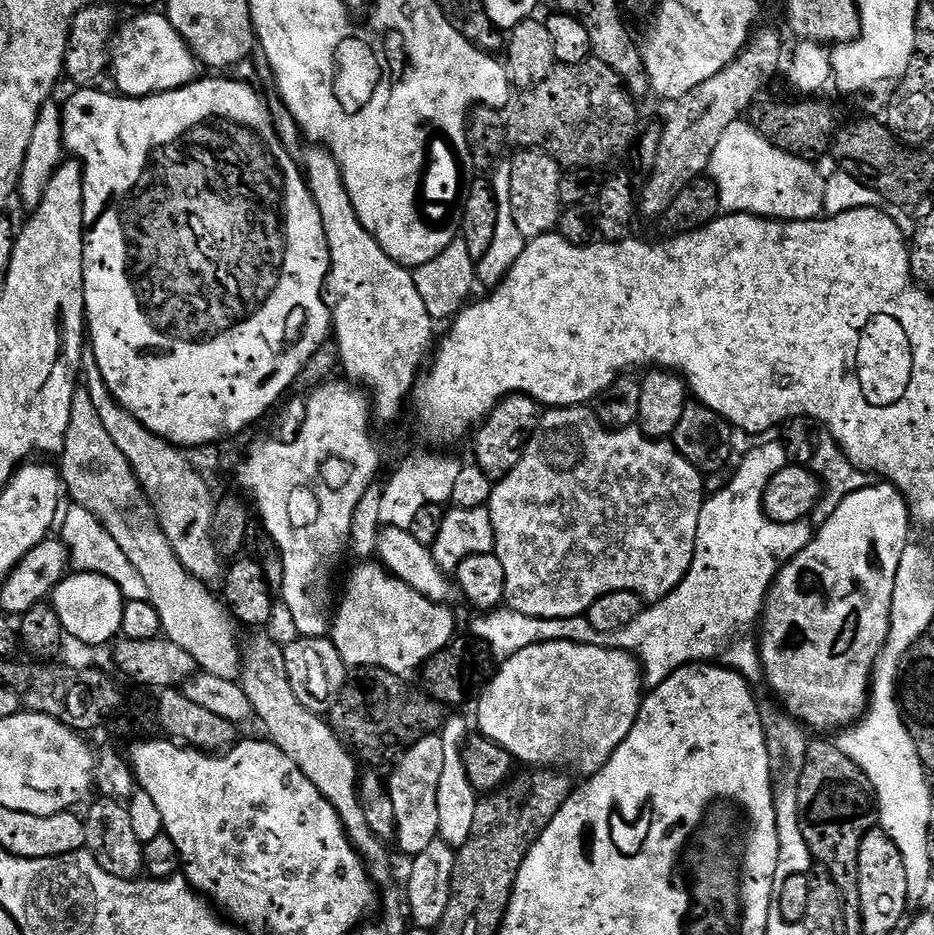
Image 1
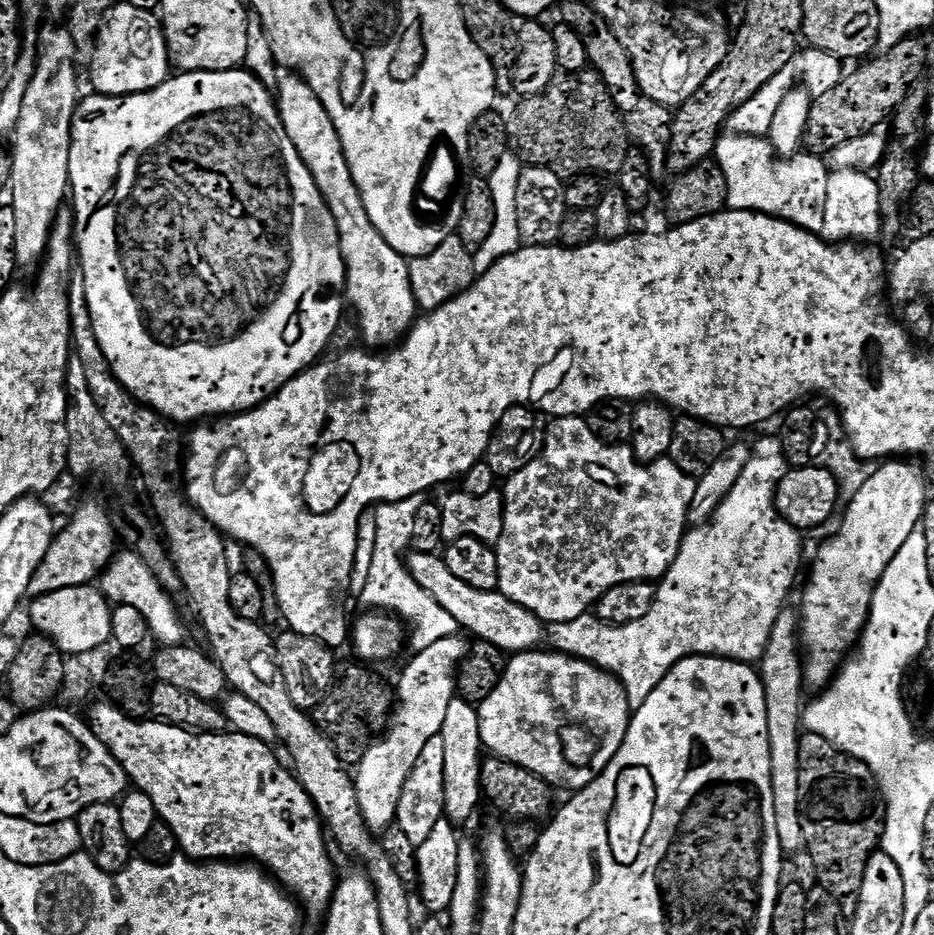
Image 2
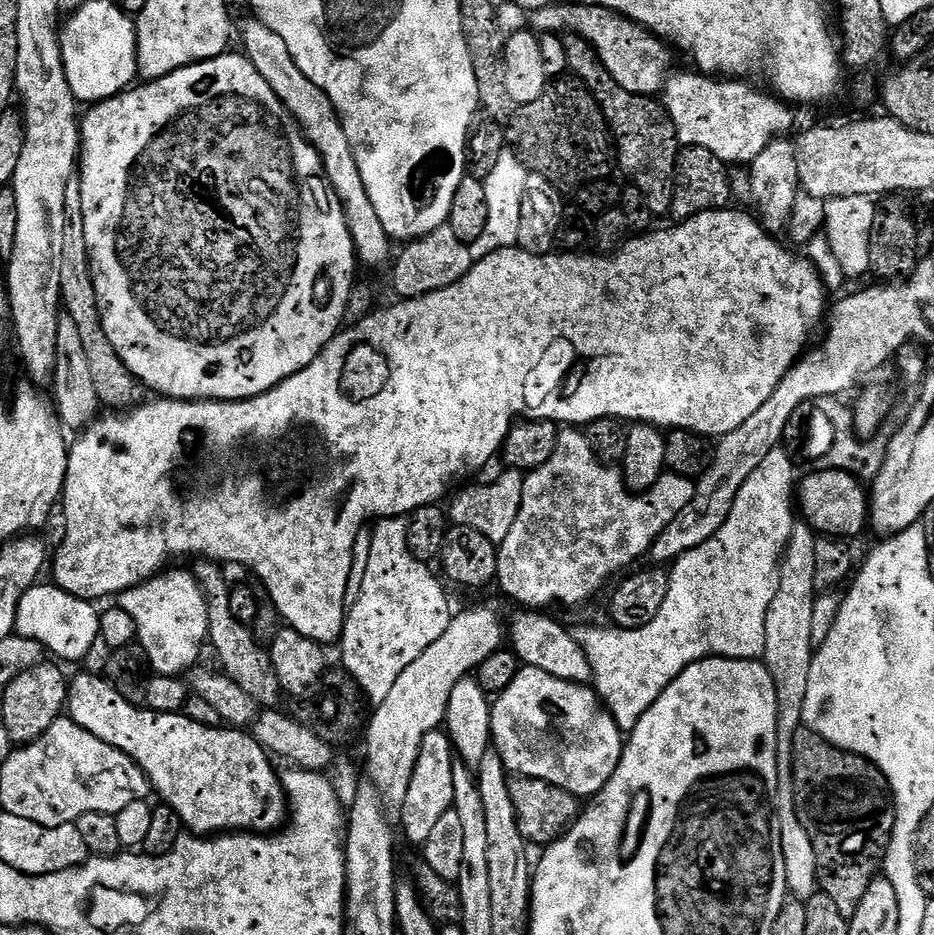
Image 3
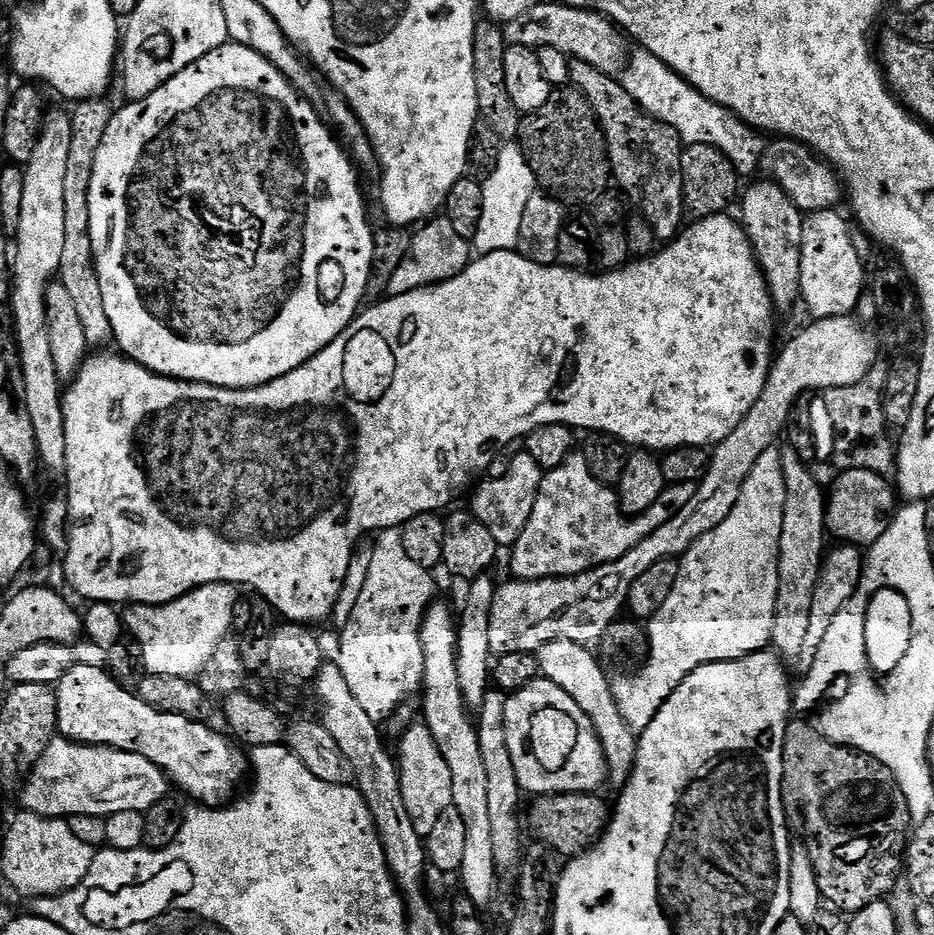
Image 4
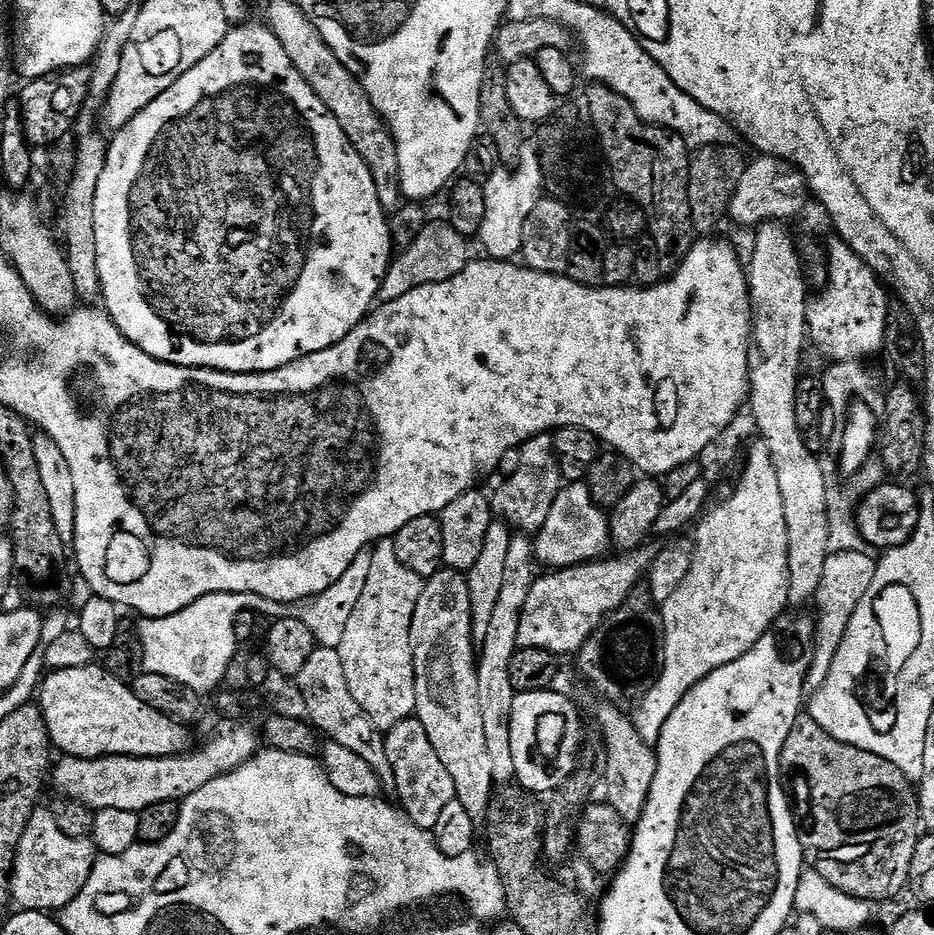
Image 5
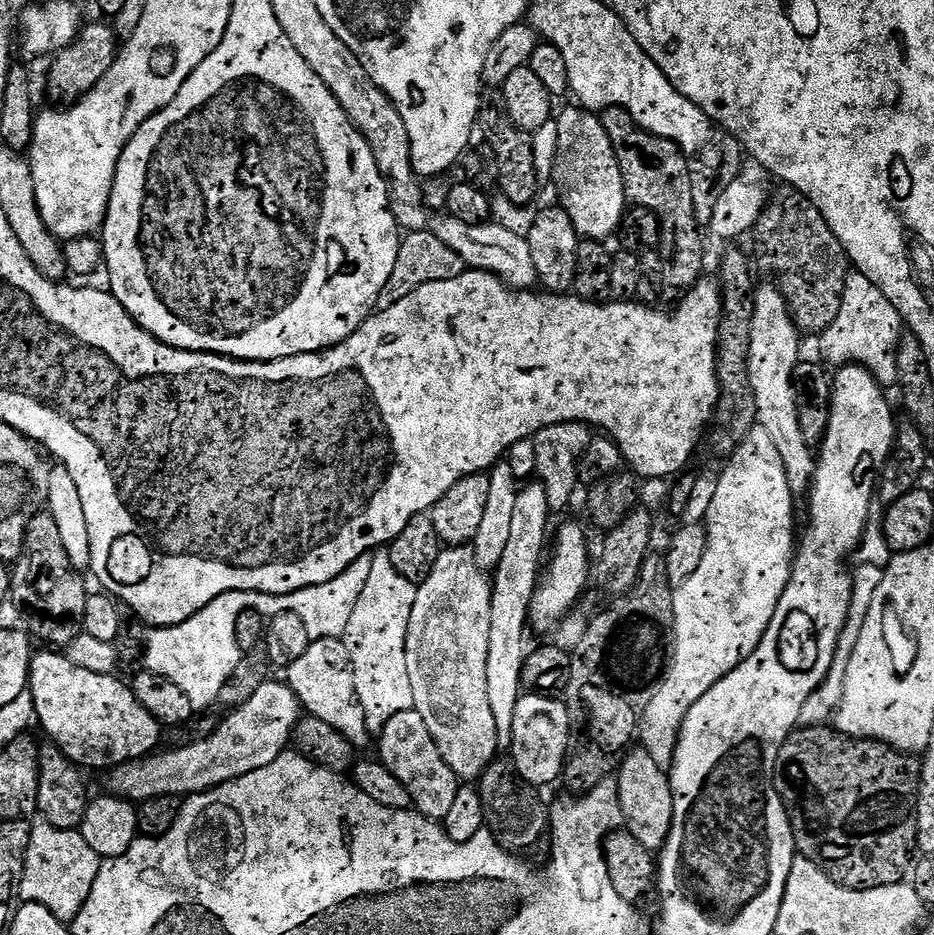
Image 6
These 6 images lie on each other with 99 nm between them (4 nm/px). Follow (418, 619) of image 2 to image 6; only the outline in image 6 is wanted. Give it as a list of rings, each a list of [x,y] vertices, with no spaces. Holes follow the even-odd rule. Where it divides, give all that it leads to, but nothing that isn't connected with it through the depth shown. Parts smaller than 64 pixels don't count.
[[[388,550],[377,551],[372,556],[370,579],[362,589],[358,606],[354,606],[354,615],[350,618],[350,626],[346,626],[346,634],[342,638],[350,654],[354,670],[354,686],[358,690],[358,698],[366,714],[366,726],[372,734],[379,734],[386,726],[386,722],[394,718],[394,714],[414,709],[414,689],[410,686],[410,674],[406,674],[406,634],[410,626],[410,610],[414,610],[416,590],[417,585],[411,584],[394,568]]]

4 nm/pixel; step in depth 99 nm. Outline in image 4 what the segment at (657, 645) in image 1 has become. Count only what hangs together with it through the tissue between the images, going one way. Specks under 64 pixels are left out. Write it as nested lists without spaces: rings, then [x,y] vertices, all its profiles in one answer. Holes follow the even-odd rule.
[[[779,447],[767,448],[754,462],[754,470],[746,478],[742,486],[742,494],[738,494],[738,502],[734,510],[730,510],[730,518],[722,522],[710,534],[702,534],[690,550],[679,557],[680,569],[678,582],[674,582],[674,590],[670,590],[670,598],[662,605],[662,610],[647,621],[648,658],[633,676],[620,676],[612,680],[612,693],[618,702],[618,710],[622,718],[634,725],[637,733],[644,732],[646,726],[662,710],[666,698],[678,690],[681,682],[698,666],[740,660],[751,652],[765,651],[772,642],[774,626],[774,610],[778,598],[778,562],[780,561],[780,535],[782,534],[782,510],[786,506],[786,482],[780,461],[782,452]]]

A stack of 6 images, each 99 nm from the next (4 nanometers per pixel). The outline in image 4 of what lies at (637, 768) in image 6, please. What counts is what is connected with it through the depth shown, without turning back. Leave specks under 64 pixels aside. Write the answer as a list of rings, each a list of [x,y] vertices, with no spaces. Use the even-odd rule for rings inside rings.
[[[555,640],[546,642],[546,646],[542,646],[539,652],[535,653],[535,657],[540,663],[540,676],[546,680],[552,680],[554,686],[566,690],[566,694],[570,694],[570,698],[574,698],[574,702],[582,706],[586,718],[590,718],[602,742],[602,750],[608,767],[607,783],[609,785],[612,783],[613,789],[619,790],[624,787],[634,770],[638,736],[633,725],[626,718],[622,718],[618,710],[618,702],[612,693],[612,680],[604,673],[603,666],[605,665],[598,659],[597,653],[595,651],[592,653],[592,651],[591,647],[578,642]]]

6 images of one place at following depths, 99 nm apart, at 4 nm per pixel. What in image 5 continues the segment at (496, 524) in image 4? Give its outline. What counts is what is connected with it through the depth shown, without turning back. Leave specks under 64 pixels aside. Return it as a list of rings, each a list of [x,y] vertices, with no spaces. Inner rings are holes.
[[[551,435],[531,436],[519,447],[521,461],[518,470],[503,481],[496,493],[491,493],[492,511],[503,523],[524,534],[535,534],[544,525],[554,498],[560,493],[562,477],[556,461]]]

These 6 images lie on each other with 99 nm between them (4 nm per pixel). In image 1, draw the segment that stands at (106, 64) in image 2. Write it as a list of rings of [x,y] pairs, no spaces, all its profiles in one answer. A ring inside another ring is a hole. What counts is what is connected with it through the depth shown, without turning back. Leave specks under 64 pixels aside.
[[[148,10],[137,20],[132,20],[129,24],[121,23],[114,37],[114,43],[110,49],[110,72],[116,75],[116,84],[121,93],[125,96],[155,96],[158,92],[169,92],[178,90],[182,86],[192,83],[197,79],[198,61],[195,54],[188,49],[188,43],[174,30],[174,26],[169,22],[167,15],[159,11]]]

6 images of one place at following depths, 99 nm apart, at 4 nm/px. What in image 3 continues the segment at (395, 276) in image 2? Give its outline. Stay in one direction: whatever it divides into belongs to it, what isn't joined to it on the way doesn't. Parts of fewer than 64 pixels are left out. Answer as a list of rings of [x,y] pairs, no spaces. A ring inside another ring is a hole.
[[[249,18],[244,25],[239,25],[238,40],[244,43],[243,55],[256,67],[258,74],[270,82],[270,90],[278,94],[282,106],[296,119],[296,124],[305,138],[315,146],[320,161],[324,164],[324,174],[336,197],[344,204],[346,226],[352,235],[356,254],[361,265],[369,264],[376,268],[379,264],[387,265],[393,255],[393,241],[382,230],[382,221],[370,202],[370,194],[366,194],[366,186],[362,182],[362,173],[358,170],[358,162],[354,162],[354,154],[350,150],[350,142],[346,138],[346,130],[340,121],[340,115],[334,110],[330,98],[302,70],[298,70],[298,62],[290,58],[290,50],[286,50],[286,42],[270,30],[262,21]],[[392,252],[392,253],[391,253]],[[388,255],[389,260],[388,260]],[[388,260],[388,261],[387,261]]]

